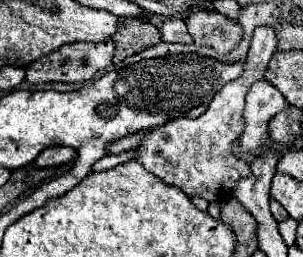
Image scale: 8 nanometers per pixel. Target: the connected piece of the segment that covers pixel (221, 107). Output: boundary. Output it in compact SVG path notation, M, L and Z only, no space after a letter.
M259 26L253 34L251 48L243 64L243 74L237 80L227 82L223 90L219 90L213 96L203 116L193 120L175 118L163 124L161 128L155 128L149 134L145 134L139 148L135 148L137 152L135 158L143 164L143 168L153 176L157 176L159 180L163 180L165 184L181 188L187 196L199 196L205 198L207 202L227 198L227 194L231 194L233 190L233 184L251 172L249 164L233 154L233 144L243 134L245 96L251 84L263 78L263 72L275 52L275 44L277 44L275 32L267 26Z

